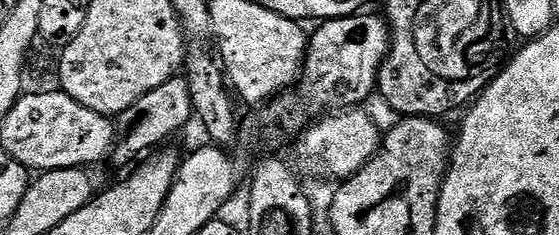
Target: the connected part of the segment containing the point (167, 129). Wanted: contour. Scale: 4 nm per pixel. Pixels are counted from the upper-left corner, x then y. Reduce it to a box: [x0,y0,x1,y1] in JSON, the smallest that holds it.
[113,77,194,166]

